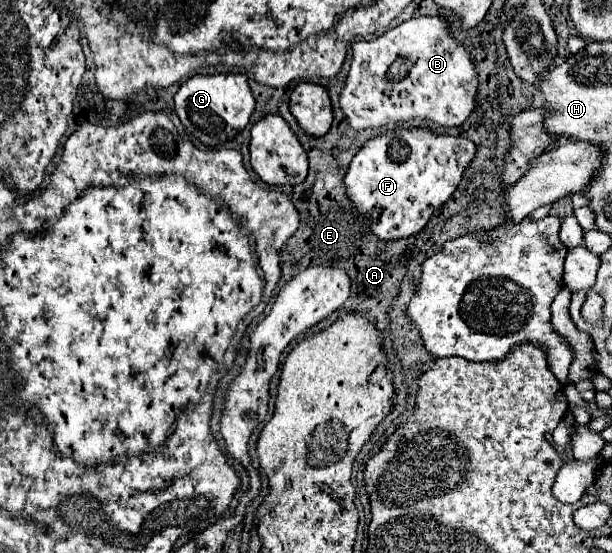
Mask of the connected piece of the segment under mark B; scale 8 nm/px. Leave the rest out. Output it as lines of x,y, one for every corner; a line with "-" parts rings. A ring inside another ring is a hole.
419,16
399,24
393,30
387,30
377,40
355,42
353,44
353,62
347,74
345,88
341,90
341,110
349,120
353,130
367,128
395,128
403,122
419,120
419,122
435,122
443,128
461,126
471,110
475,108
475,92
477,92
477,72
471,62
469,52
451,40
447,22
439,16

